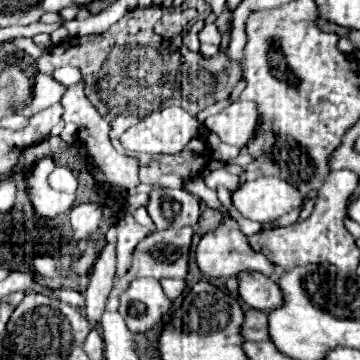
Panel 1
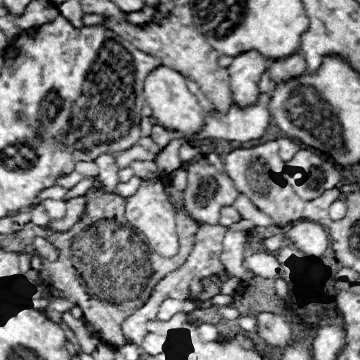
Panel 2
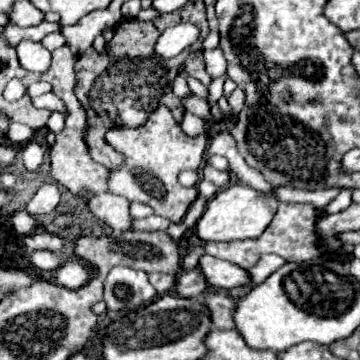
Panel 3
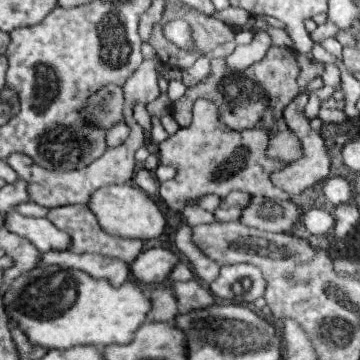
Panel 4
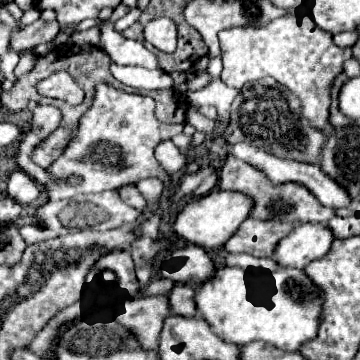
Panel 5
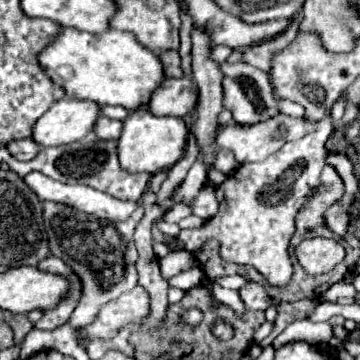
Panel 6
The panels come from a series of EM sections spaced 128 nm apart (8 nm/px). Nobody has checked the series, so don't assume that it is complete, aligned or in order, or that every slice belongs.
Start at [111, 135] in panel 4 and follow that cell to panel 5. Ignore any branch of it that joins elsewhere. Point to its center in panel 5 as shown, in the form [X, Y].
[279, 171]

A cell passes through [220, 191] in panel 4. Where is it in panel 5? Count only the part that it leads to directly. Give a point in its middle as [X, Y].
[115, 144]

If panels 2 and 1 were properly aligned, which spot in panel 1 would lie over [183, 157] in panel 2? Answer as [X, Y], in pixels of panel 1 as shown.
[201, 188]

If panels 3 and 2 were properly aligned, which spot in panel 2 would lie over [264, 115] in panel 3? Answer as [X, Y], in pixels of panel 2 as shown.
[88, 133]

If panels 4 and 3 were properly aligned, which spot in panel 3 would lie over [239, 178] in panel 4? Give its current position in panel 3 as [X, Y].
[121, 180]

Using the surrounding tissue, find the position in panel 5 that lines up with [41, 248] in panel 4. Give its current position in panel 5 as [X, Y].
[318, 248]

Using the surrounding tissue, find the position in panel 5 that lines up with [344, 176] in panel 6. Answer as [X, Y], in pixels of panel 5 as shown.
[17, 159]

